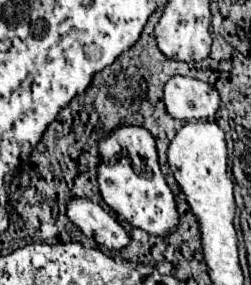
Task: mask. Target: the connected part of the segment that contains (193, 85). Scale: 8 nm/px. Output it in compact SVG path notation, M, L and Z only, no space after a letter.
M175 75L165 85L165 105L171 117L197 121L217 113L219 93L209 83Z

